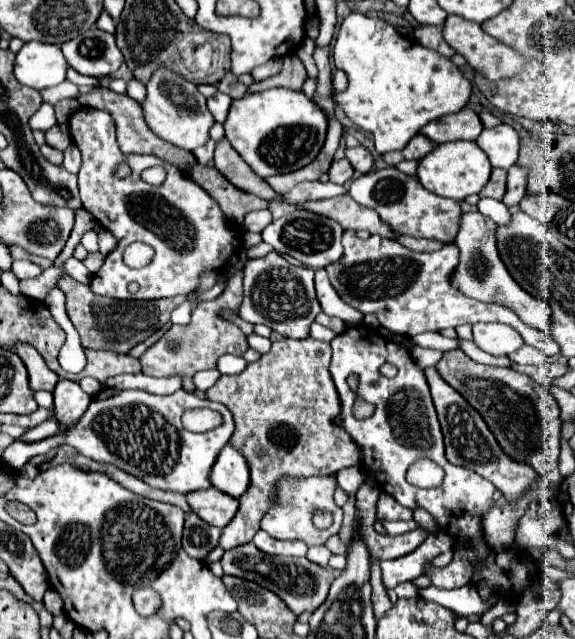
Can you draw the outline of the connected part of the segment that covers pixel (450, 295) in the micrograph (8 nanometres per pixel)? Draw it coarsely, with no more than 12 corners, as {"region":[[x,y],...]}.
{"region":[[343,232],[325,268],[343,302],[411,338],[473,320],[513,326],[547,358],[549,334],[449,286],[459,248],[419,254]]}

